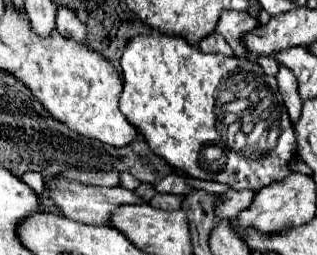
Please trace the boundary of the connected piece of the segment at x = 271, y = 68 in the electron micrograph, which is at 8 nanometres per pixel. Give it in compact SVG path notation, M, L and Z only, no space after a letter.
M260 56L258 58L258 64L264 68L266 74L270 74L270 76L276 76L278 74L278 62L276 62L274 56Z

